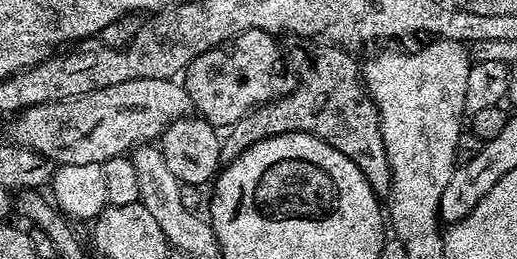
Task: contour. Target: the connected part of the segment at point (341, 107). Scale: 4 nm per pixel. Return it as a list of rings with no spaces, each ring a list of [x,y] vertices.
[[[296,37],[293,40],[293,45],[286,49],[286,61],[290,66],[291,72],[295,77],[295,85],[291,93],[273,100],[271,103],[265,103],[256,106],[249,111],[242,119],[238,119],[227,130],[226,136],[220,143],[220,159],[221,162],[227,163],[238,159],[238,155],[242,155],[242,151],[246,151],[254,143],[258,143],[262,139],[270,139],[274,135],[286,135],[287,133],[305,133],[306,135],[314,135],[318,139],[322,139],[326,143],[330,143],[330,147],[334,147],[334,151],[342,151],[342,155],[346,155],[346,159],[350,159],[362,171],[362,175],[366,175],[366,183],[370,183],[370,187],[375,191],[377,198],[384,199],[391,194],[392,191],[392,176],[390,175],[390,159],[386,159],[386,143],[382,143],[382,127],[380,126],[380,112],[378,107],[373,103],[371,95],[368,93],[368,88],[364,86],[364,78],[362,76],[362,65],[358,60],[355,61],[353,54],[349,50],[342,49],[338,45],[330,45],[327,43],[321,44],[321,49],[315,49],[313,42],[307,37]]]

